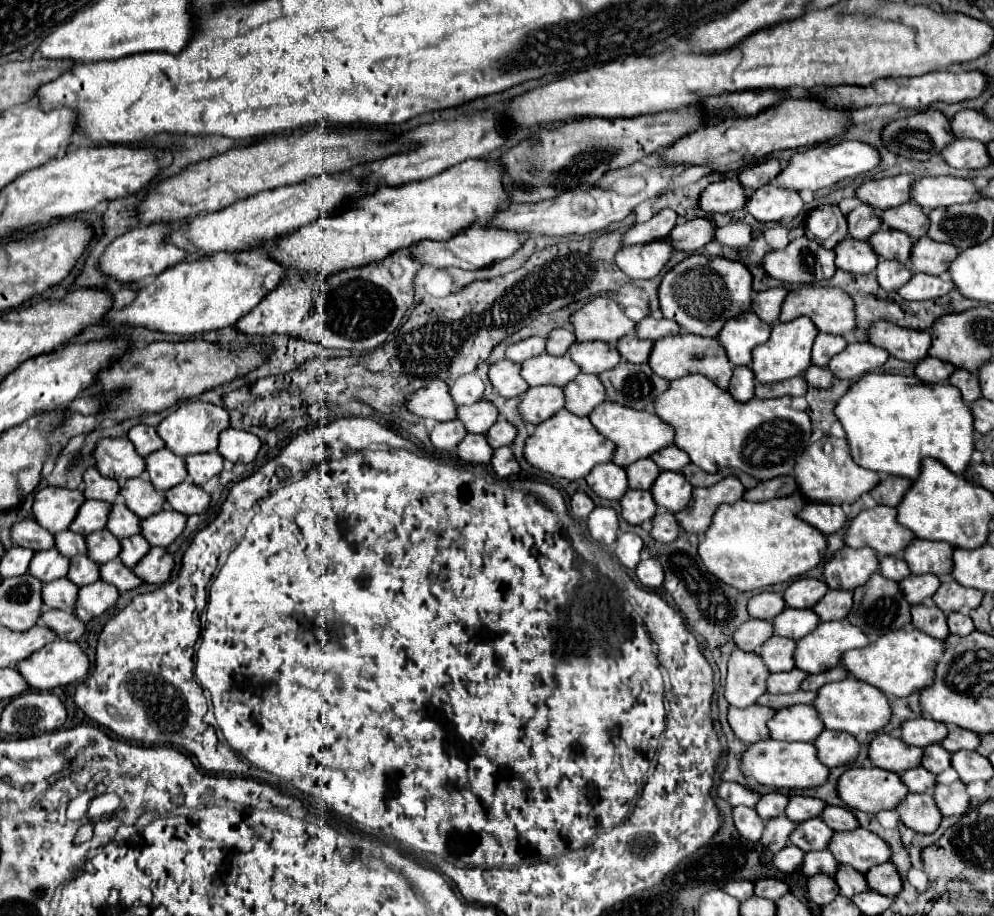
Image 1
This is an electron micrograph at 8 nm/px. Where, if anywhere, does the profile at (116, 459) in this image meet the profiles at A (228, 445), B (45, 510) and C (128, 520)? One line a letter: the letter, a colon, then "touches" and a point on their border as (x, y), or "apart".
A: apart
B: apart
C: apart

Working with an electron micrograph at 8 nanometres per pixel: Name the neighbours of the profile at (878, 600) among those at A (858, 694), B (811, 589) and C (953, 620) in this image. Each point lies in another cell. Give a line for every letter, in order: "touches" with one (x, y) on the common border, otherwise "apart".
A: apart
B: apart
C: apart

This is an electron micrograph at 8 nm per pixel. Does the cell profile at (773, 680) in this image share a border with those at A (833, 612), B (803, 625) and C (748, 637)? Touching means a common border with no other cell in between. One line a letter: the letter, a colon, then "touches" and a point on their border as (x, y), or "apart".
A: apart
B: apart
C: apart

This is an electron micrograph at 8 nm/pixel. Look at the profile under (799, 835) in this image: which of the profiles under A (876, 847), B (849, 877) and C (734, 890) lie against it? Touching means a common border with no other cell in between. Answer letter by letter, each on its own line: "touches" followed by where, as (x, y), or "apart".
A: touches (828, 841)
B: apart
C: apart

